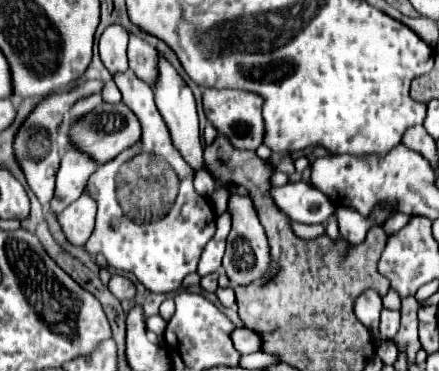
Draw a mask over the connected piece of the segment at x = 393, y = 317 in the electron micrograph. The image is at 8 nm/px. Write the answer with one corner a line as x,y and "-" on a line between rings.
383,308
382,318
380,318
380,338
392,340
398,332
398,326
400,326
400,312

